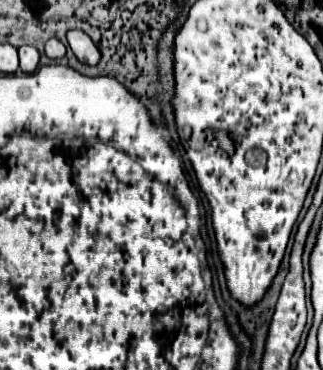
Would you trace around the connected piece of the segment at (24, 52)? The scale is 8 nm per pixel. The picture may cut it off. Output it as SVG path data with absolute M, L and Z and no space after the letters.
M20 47L18 49L18 59L20 59L20 71L22 73L32 73L38 67L38 51L34 47Z

